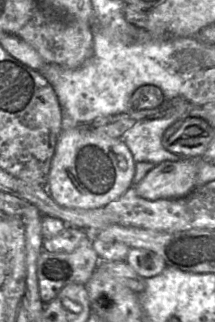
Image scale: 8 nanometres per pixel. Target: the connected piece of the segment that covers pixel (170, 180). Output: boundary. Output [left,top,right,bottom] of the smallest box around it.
[133,158,198,200]

